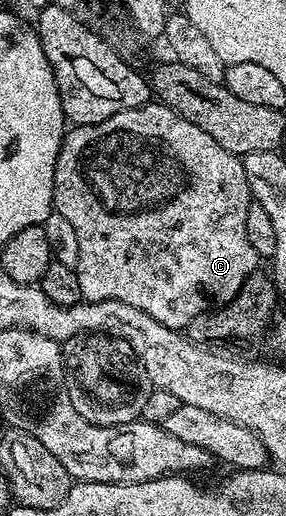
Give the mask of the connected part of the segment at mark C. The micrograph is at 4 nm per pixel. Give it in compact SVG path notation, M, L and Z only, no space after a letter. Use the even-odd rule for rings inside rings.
M148 103L140 109L123 109L117 115L96 125L77 125L66 130L63 146L55 160L55 196L53 209L62 220L71 224L77 239L79 261L74 271L80 283L83 301L120 301L145 311L153 319L170 329L186 330L187 324L197 315L212 307L226 305L239 293L250 273L256 272L257 254L249 243L247 213L253 204L251 188L243 170L242 160L236 154L225 151L213 135L205 135L201 127L193 127L189 119L181 119L168 105Z

